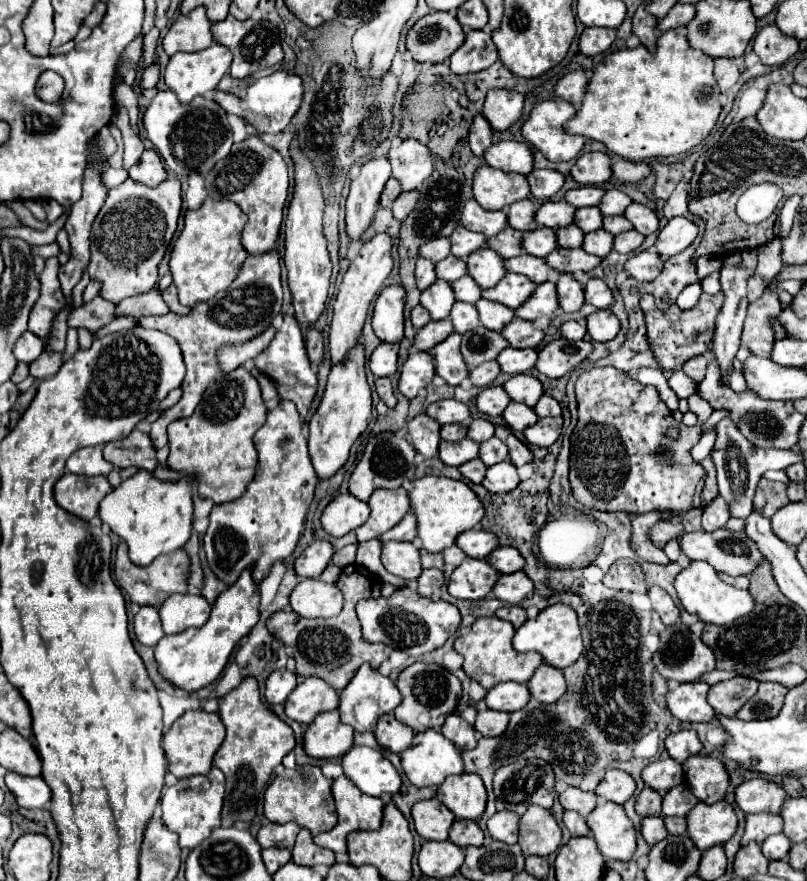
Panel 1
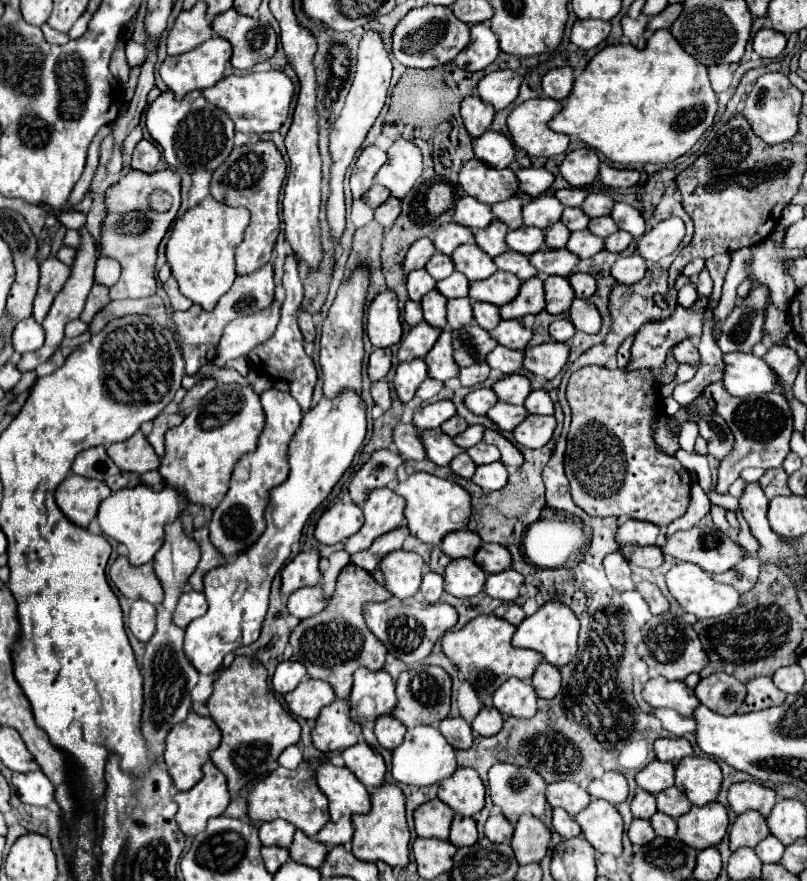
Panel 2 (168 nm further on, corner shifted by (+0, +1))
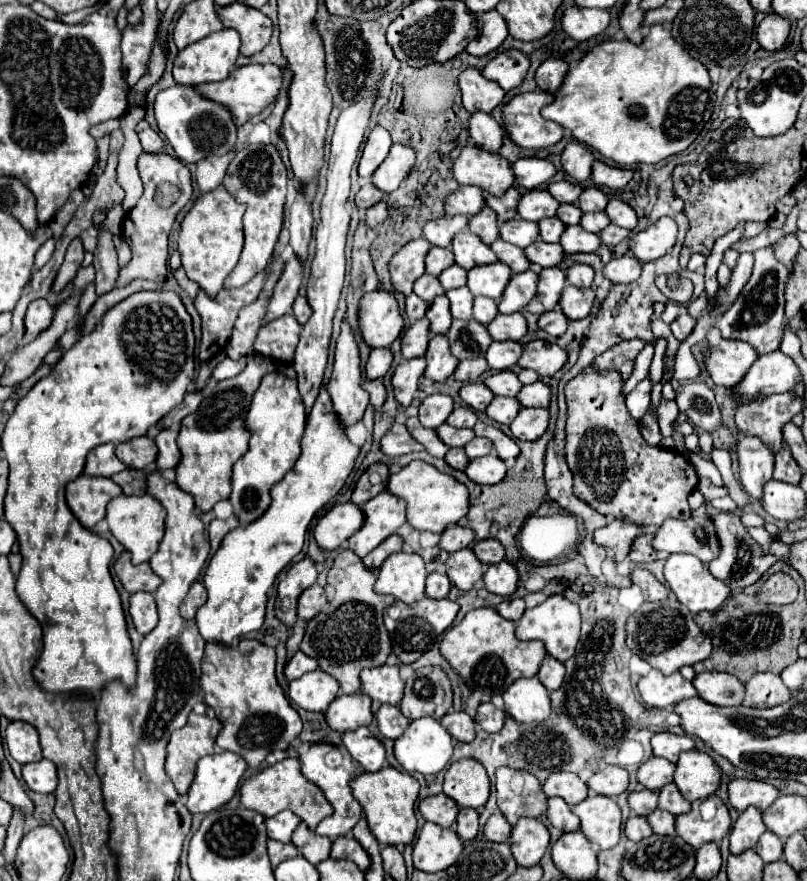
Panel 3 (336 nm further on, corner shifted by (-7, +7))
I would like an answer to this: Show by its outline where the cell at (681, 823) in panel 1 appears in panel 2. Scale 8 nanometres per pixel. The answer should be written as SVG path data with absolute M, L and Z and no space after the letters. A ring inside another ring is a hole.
M654 813L652 819L650 819L650 823L652 823L652 827L654 827L654 831L656 831L658 837L664 837L664 839L676 837L676 831L678 831L676 819L670 819L664 813Z

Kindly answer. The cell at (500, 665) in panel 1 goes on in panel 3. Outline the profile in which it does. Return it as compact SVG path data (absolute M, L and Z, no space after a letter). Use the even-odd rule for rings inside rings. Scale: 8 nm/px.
M485 607L469 611L459 625L453 625L445 633L441 641L441 655L451 663L457 673L461 673L469 689L479 689L485 695L501 695L509 689L513 681L537 675L547 651L541 641L519 641L515 637L515 623L501 617L495 609Z

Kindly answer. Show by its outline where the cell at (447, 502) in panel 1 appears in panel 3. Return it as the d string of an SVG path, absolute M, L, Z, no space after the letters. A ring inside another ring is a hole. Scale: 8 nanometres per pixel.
M411 461L399 473L393 473L387 483L387 491L407 501L407 521L417 531L443 533L449 525L459 523L469 509L469 489L455 477L441 473L429 463Z

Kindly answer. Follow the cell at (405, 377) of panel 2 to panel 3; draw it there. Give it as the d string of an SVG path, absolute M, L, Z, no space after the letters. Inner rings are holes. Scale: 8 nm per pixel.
M417 357L417 359L401 361L399 367L395 369L395 373L393 373L393 391L395 391L395 399L403 407L407 407L413 401L413 397L419 389L419 379L425 373L425 365L427 365L427 361L423 357L421 359Z

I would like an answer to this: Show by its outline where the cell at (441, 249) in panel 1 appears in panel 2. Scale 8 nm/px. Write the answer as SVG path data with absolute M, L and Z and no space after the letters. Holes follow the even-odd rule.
M428 237L418 239L418 241L408 249L408 253L406 253L404 261L402 261L404 273L408 275L408 273L414 271L414 269L422 269L422 267L426 265L426 261L434 255L434 251L436 251L436 249L432 247L432 241L430 241Z

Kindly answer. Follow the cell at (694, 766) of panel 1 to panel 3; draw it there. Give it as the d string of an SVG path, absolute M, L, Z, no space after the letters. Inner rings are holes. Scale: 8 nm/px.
M687 751L677 761L675 785L687 801L703 801L719 789L721 769L707 753Z

